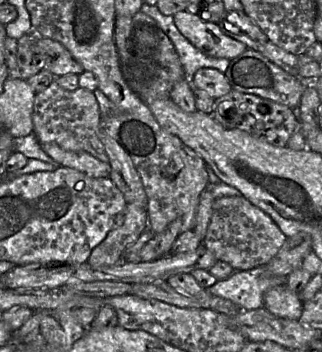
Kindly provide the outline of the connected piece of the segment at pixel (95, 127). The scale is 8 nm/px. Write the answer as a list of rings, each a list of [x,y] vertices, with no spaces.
[[[55,79],[44,91],[35,94],[32,121],[33,133],[40,143],[56,144],[70,151],[84,151],[109,163],[100,139],[102,115],[93,92],[81,87],[74,91],[65,90]]]

